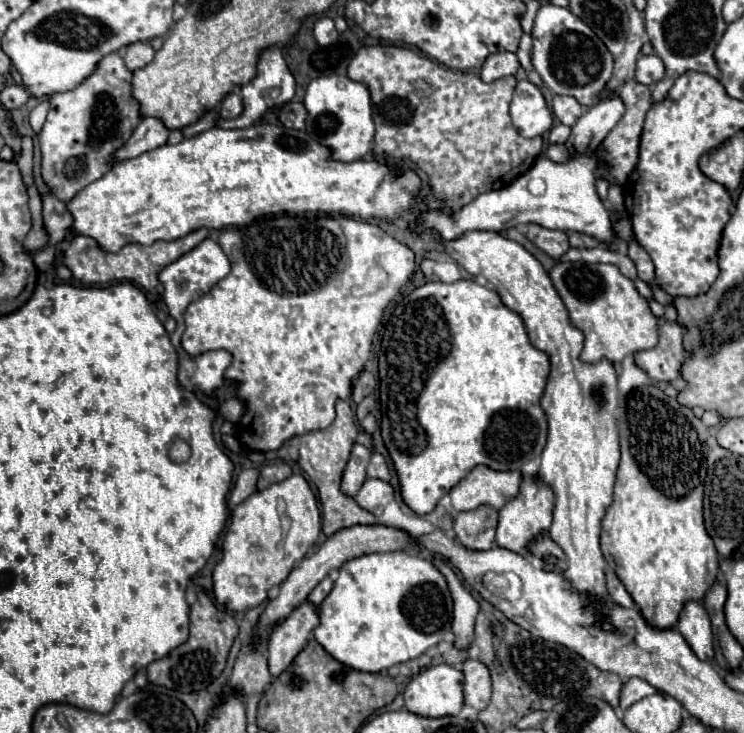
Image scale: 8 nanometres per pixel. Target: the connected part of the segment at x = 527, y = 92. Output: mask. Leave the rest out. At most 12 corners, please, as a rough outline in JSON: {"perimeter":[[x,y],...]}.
{"perimeter":[[518,81],[510,103],[522,137],[540,137],[553,114],[540,89]]}

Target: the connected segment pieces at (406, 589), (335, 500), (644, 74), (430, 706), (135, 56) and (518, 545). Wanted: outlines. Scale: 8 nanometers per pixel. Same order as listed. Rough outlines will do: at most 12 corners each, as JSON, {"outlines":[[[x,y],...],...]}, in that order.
{"outlines":[[[432,561],[340,567],[316,641],[378,673],[438,645],[452,597]],[[350,401],[330,427],[284,443],[318,487],[326,537],[378,517],[340,491],[358,435]],[[640,55],[636,81],[652,85],[664,77],[658,55]],[[436,665],[404,689],[420,717],[456,717],[462,671]],[[138,41],[122,47],[130,71],[148,65],[154,59],[150,43]],[[524,477],[498,511],[496,545],[528,555],[552,525],[554,493]]]}

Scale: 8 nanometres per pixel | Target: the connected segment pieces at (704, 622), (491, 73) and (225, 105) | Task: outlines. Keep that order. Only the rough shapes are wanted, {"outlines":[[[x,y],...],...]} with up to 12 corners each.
{"outlines":[[[686,603],[678,633],[700,661],[714,657],[708,613]],[[492,53],[480,69],[482,81],[516,75],[514,53]],[[230,93],[220,105],[222,119],[236,119],[242,113],[242,99]]]}

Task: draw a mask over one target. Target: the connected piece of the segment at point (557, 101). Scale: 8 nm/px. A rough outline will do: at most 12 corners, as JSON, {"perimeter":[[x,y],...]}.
{"perimeter":[[574,97],[552,99],[552,111],[564,125],[582,117],[584,107]]}

